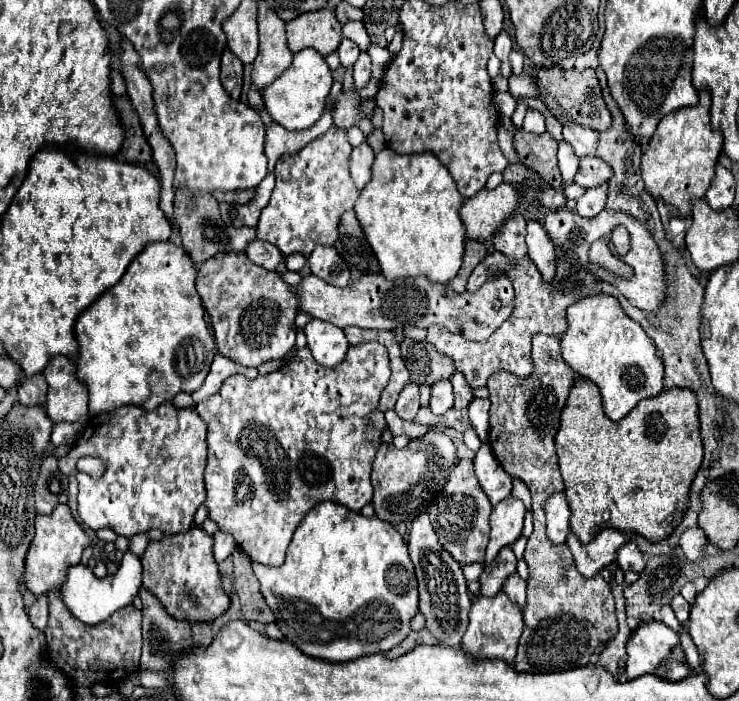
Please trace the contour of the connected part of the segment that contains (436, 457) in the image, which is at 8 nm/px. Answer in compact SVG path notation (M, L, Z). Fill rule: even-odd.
M430 431L422 439L410 441L404 449L396 449L394 445L382 443L376 453L370 475L374 487L372 505L376 517L394 525L402 523L404 515L408 519L414 519L416 515L424 513L432 497L438 495L438 491L444 487L448 467L454 465L454 461L456 461L454 443L442 431Z

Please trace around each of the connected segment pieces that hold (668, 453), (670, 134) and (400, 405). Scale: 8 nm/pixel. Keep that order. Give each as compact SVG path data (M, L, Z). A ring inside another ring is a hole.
M577 378L576 385L572 387L570 391L570 397L566 401L566 407L562 411L562 423L560 423L560 431L556 435L556 453L558 453L558 461L560 461L560 471L562 471L562 479L564 479L564 485L566 485L566 499L568 499L568 505L572 509L572 519L570 519L570 527L574 531L574 535L582 541L582 543L590 543L600 531L602 527L614 527L614 529L620 529L620 531L626 531L626 529L632 529L636 533L640 533L642 537L646 537L648 541L652 543L658 543L662 539L666 539L674 529L676 525L680 523L680 519L684 517L686 509L688 509L688 495L690 495L690 487L692 487L692 481L694 481L694 475L696 471L700 469L702 465L702 457L704 457L704 445L702 445L702 439L700 439L700 421L698 421L698 401L694 397L694 393L690 389L666 389L664 393L660 393L658 397L654 399L646 399L646 401L640 401L632 413L628 413L622 421L610 421L606 415L604 415L604 409L602 409L602 403L598 401L598 387L588 381L588 379Z
M704 89L698 97L698 105L684 107L662 117L646 153L642 155L642 179L646 189L650 189L654 199L664 199L674 205L680 215L690 215L692 201L704 197L714 179L714 167L722 151L722 135L712 129L708 119L710 91Z
M408 383L404 389L402 389L402 393L400 393L400 397L398 397L398 403L396 403L396 407L394 407L394 411L398 413L398 417L402 417L402 419L406 419L406 421L412 421L414 417L416 417L416 413L418 413L418 409L420 409L420 393L418 393L418 385L414 385L414 383Z

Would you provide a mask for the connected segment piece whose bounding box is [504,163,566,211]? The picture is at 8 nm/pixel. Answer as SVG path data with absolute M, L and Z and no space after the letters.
M510 163L504 171L504 181L514 185L520 197L520 205L524 207L538 205L550 211L558 211L566 203L562 187L554 189L548 181L542 181L536 171L526 169L522 163Z

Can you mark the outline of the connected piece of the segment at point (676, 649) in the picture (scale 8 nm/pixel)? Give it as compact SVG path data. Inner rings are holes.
M660 621L642 623L640 629L630 637L630 641L626 645L626 653L628 653L628 661L626 661L628 679L636 679L640 675L652 673L666 681L680 681L690 675L690 667L684 659L684 651L680 647L678 633Z

